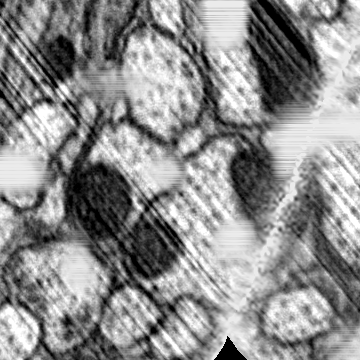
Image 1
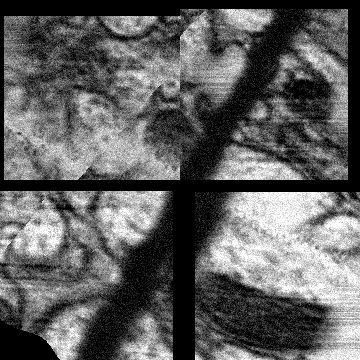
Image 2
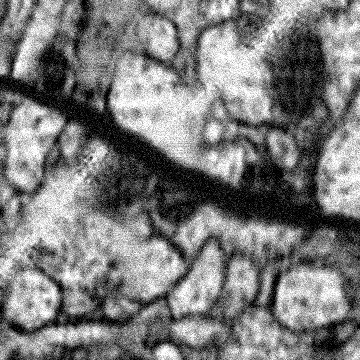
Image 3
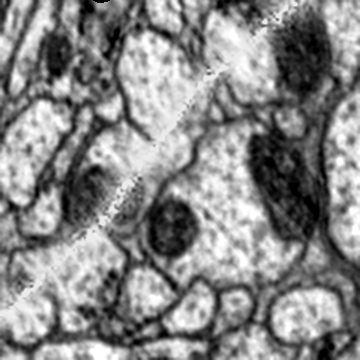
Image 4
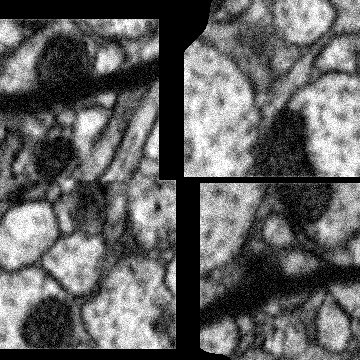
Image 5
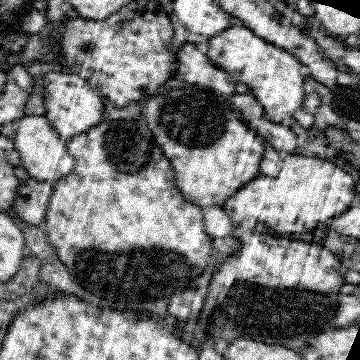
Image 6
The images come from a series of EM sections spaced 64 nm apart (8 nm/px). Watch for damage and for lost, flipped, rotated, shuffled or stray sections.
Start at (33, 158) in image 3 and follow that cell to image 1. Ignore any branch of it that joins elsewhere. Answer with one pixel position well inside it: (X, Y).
(28, 144)

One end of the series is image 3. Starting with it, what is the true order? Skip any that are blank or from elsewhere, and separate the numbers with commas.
3, 4, 1, 6, 2, 5

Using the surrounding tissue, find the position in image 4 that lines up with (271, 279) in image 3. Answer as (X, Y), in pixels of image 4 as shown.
(265, 301)

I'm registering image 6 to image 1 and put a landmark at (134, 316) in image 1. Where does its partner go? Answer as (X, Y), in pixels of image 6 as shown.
(70, 111)

